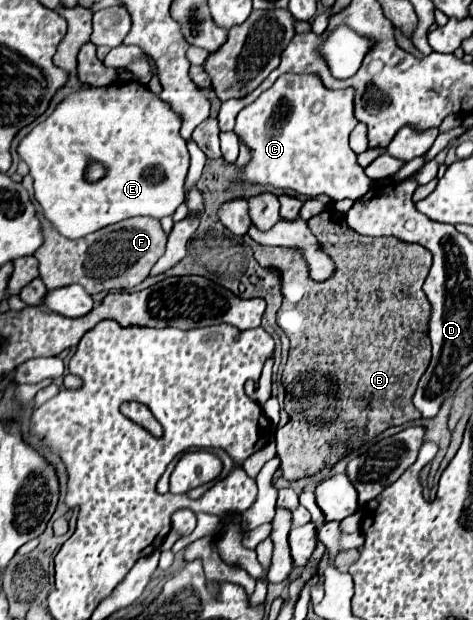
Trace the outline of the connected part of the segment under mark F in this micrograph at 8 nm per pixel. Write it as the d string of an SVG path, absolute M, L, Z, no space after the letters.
M132 217L116 225L108 225L88 237L70 241L62 237L50 221L42 219L44 247L36 251L40 263L40 277L48 289L60 289L66 285L82 285L90 295L100 291L130 291L134 285L142 283L154 263L166 251L168 235L162 231L158 219Z

